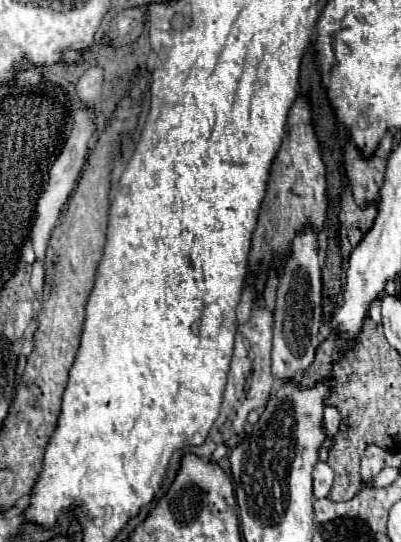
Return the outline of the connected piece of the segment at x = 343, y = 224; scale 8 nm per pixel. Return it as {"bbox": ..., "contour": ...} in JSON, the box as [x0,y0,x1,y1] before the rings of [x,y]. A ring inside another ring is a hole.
{"bbox":[340,186,376,258],"contour":[[[348,186],[340,202],[340,240],[342,240],[344,258],[348,258],[350,250],[362,240],[366,230],[370,230],[370,226],[374,224],[374,218],[376,218],[376,206],[374,204],[358,206]]]}

